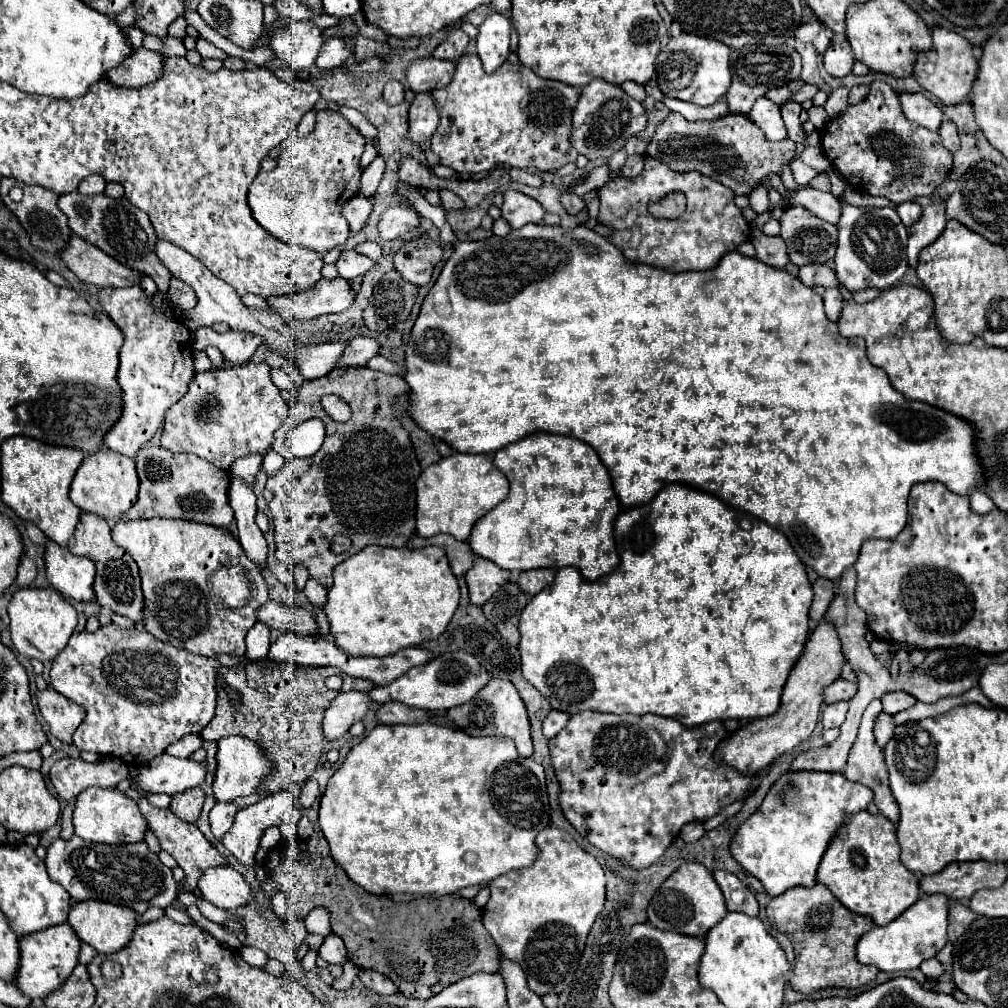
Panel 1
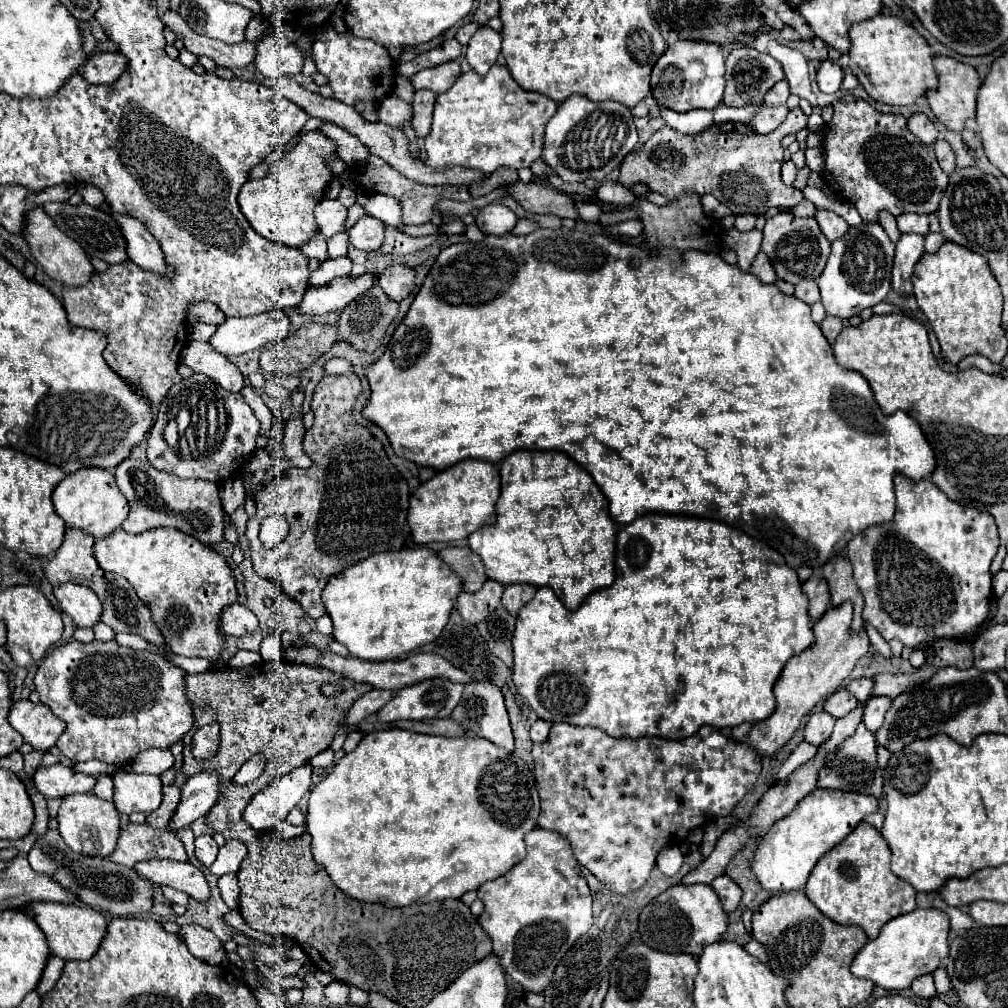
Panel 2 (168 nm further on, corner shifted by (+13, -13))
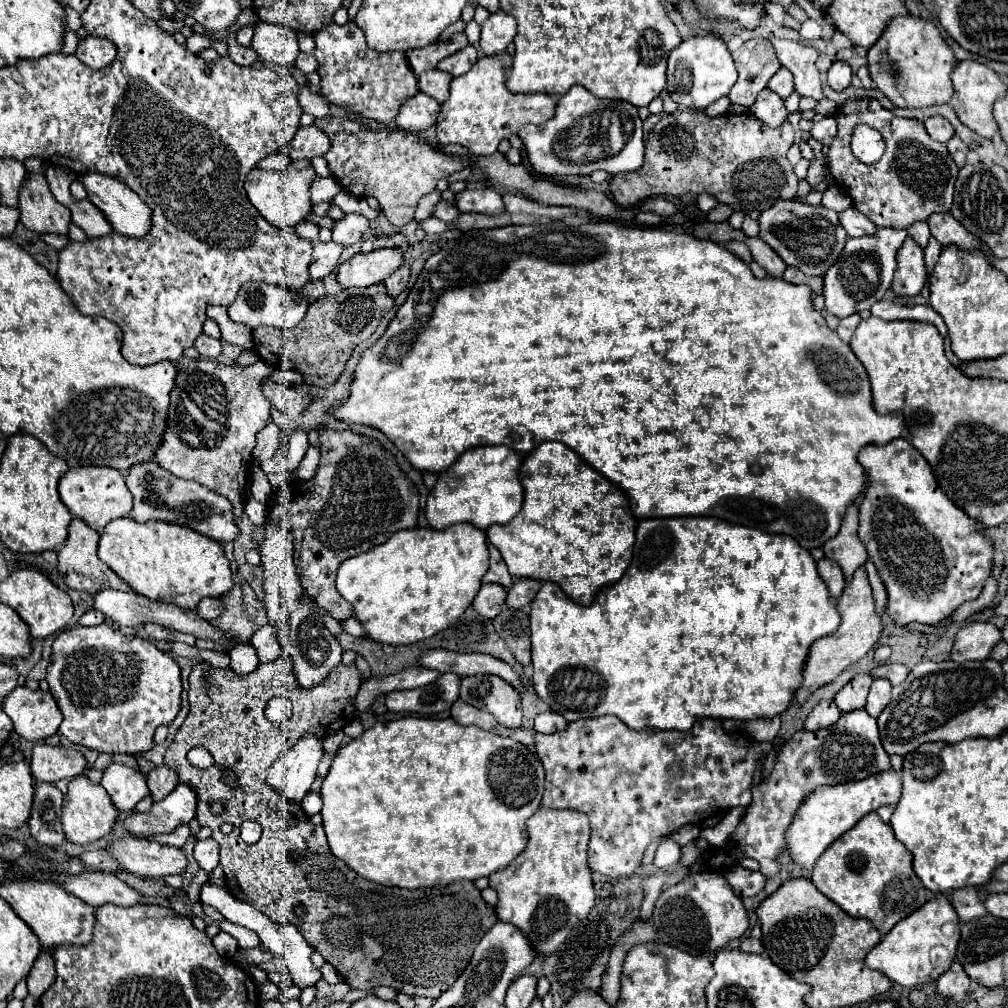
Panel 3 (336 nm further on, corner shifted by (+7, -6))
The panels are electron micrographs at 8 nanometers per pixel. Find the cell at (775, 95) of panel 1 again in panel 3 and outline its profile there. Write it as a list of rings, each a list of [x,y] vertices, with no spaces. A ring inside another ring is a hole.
[[[780,67],[776,71],[776,75],[768,81],[768,89],[774,91],[776,95],[780,95],[782,99],[786,99],[794,89],[792,89],[792,73],[788,73],[788,69]]]

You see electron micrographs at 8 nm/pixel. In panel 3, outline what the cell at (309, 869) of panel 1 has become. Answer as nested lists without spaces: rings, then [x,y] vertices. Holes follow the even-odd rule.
[[[280,657],[280,659],[276,659],[276,661],[258,665],[258,669],[252,671],[252,673],[248,673],[248,675],[236,675],[236,673],[232,673],[232,669],[214,669],[214,667],[210,667],[208,663],[198,663],[198,665],[192,669],[192,673],[190,673],[190,689],[188,689],[190,713],[188,713],[188,717],[184,719],[182,727],[176,731],[174,741],[168,745],[168,749],[166,749],[166,753],[164,753],[164,763],[166,763],[170,769],[176,771],[180,783],[190,785],[190,787],[194,789],[196,799],[198,799],[198,803],[196,803],[196,819],[198,819],[198,823],[200,823],[202,827],[212,829],[212,839],[220,845],[220,865],[222,865],[222,871],[224,871],[224,877],[226,877],[226,889],[228,889],[238,901],[250,903],[256,911],[264,913],[266,917],[270,917],[270,919],[276,921],[276,923],[288,923],[288,921],[292,921],[292,923],[298,927],[298,931],[304,935],[304,939],[306,939],[316,951],[320,951],[322,957],[324,957],[324,959],[338,971],[338,975],[350,985],[350,989],[374,989],[374,987],[380,987],[380,985],[388,985],[388,987],[394,987],[396,991],[406,993],[406,995],[420,995],[420,997],[438,999],[446,989],[450,989],[450,987],[454,985],[454,981],[460,977],[460,973],[468,967],[468,963],[470,963],[470,959],[472,959],[472,953],[474,953],[474,947],[478,945],[480,937],[484,937],[484,933],[496,923],[496,919],[498,919],[498,917],[496,917],[496,911],[494,911],[494,907],[490,907],[490,905],[482,899],[480,891],[476,889],[476,885],[474,885],[472,881],[456,881],[456,883],[450,883],[450,885],[446,885],[446,887],[428,887],[428,889],[410,891],[410,889],[400,889],[400,887],[384,887],[384,885],[372,883],[372,881],[368,881],[368,879],[356,875],[344,861],[340,861],[340,859],[328,849],[324,827],[322,827],[322,825],[310,823],[310,817],[302,811],[300,804],[292,803],[292,801],[288,801],[288,799],[276,799],[276,797],[278,797],[276,789],[272,789],[272,787],[266,783],[266,769],[276,761],[276,757],[282,753],[282,749],[292,747],[300,737],[304,737],[304,735],[308,735],[308,733],[316,733],[318,737],[326,737],[330,731],[340,729],[340,725],[346,727],[346,725],[354,719],[354,713],[356,713],[356,711],[354,711],[354,697],[356,697],[356,693],[358,693],[360,683],[362,683],[362,681],[360,681],[360,671],[358,671],[356,667],[338,665],[338,667],[328,675],[328,681],[324,681],[324,685],[318,685],[316,689],[304,689],[304,691],[300,691],[300,689],[296,689],[296,677],[292,677],[292,669],[290,669],[290,667],[292,667],[290,661],[288,661],[286,657]],[[272,697],[288,697],[288,699],[294,703],[294,715],[292,715],[292,719],[288,719],[286,723],[270,723],[270,721],[264,717],[264,707],[266,707],[266,703],[268,703]],[[192,747],[204,747],[204,749],[208,749],[210,755],[214,757],[214,765],[208,767],[208,769],[196,769],[196,767],[192,767],[192,765],[188,763],[188,759],[186,759],[186,753],[188,753]],[[224,769],[230,769],[230,771],[236,773],[238,787],[228,787],[228,785],[224,783],[224,779],[222,779],[222,771],[224,771]],[[212,799],[224,799],[224,807],[226,807],[224,815],[212,815],[212,813],[208,811],[208,803],[210,803]],[[244,819],[254,819],[254,821],[258,821],[260,827],[262,827],[262,837],[260,837],[260,841],[254,843],[254,845],[248,845],[248,843],[244,843],[244,841],[240,839],[240,829],[238,829],[238,827],[240,827],[240,823],[242,823]],[[224,821],[228,821],[228,823],[234,825],[232,833],[228,833],[228,835],[218,833],[218,829],[220,829],[220,825],[222,825]],[[300,903],[306,905],[306,915],[304,915],[304,917],[296,917],[296,915],[294,915],[294,907],[300,905]]]

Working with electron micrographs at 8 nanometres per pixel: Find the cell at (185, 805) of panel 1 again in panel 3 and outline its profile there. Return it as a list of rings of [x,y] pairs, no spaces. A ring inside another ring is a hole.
[[[158,765],[152,771],[148,771],[146,783],[148,783],[148,789],[150,789],[152,799],[154,801],[162,801],[164,795],[168,795],[178,785],[178,777],[166,765]]]

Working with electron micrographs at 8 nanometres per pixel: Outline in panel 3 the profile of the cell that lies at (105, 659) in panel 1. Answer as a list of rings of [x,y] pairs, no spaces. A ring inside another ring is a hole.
[[[110,623],[94,627],[74,625],[60,631],[52,645],[46,681],[64,715],[58,731],[72,743],[96,751],[140,755],[154,747],[154,729],[158,725],[170,725],[180,711],[182,683],[178,663],[160,651],[152,641],[138,635],[122,635],[118,629],[110,627]]]

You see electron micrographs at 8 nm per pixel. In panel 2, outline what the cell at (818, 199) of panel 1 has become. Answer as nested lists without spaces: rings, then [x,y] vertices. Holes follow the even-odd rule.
[[[822,208],[816,210],[814,220],[818,222],[822,234],[824,234],[830,242],[836,240],[836,238],[842,238],[844,232],[846,232],[846,228],[848,228],[848,224],[846,224],[838,214],[834,214],[834,212],[830,212],[830,210],[822,210]]]

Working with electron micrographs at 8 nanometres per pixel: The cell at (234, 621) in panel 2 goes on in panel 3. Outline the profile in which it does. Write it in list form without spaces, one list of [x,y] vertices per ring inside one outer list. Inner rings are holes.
[[[206,597],[206,599],[202,599],[202,601],[196,605],[194,611],[196,611],[202,619],[210,621],[210,619],[216,619],[216,617],[224,611],[224,603],[222,603],[222,599]]]

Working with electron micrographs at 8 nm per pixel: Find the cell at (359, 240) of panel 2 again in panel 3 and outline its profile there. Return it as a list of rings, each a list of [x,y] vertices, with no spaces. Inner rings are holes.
[[[358,213],[352,215],[344,215],[342,219],[336,221],[334,229],[332,229],[332,241],[338,245],[354,245],[360,241],[360,237],[366,233],[366,229],[370,227],[370,221]]]

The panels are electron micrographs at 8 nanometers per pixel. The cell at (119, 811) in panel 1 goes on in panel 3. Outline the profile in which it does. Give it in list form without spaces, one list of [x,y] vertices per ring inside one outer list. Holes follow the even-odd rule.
[[[84,775],[74,777],[68,783],[68,793],[64,795],[64,805],[62,805],[62,829],[70,843],[84,845],[106,837],[108,833],[112,833],[116,819],[118,819],[118,813],[116,809],[112,809],[112,801],[108,801],[108,795],[104,793],[102,785],[92,783]]]

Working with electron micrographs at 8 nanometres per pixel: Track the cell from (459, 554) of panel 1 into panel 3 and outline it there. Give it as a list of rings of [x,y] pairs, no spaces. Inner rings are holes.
[[[488,545],[488,549],[490,549],[490,569],[488,569],[488,573],[484,575],[482,581],[484,583],[498,583],[498,585],[510,589],[514,579],[512,579],[512,575],[506,569],[506,563],[504,563],[500,551],[494,545]]]

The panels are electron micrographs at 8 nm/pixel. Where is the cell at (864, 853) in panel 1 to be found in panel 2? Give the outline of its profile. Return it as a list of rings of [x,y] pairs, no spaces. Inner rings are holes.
[[[862,822],[858,828],[854,828],[854,832],[850,832],[850,836],[846,836],[846,840],[842,840],[842,844],[834,846],[830,852],[826,852],[822,856],[822,860],[818,860],[818,868],[814,868],[814,872],[810,874],[810,880],[806,882],[806,896],[814,902],[814,906],[818,906],[834,922],[860,926],[870,940],[878,938],[880,928],[888,920],[916,910],[914,888],[892,874],[892,870],[890,870],[890,848],[882,840],[882,834],[866,822]]]

